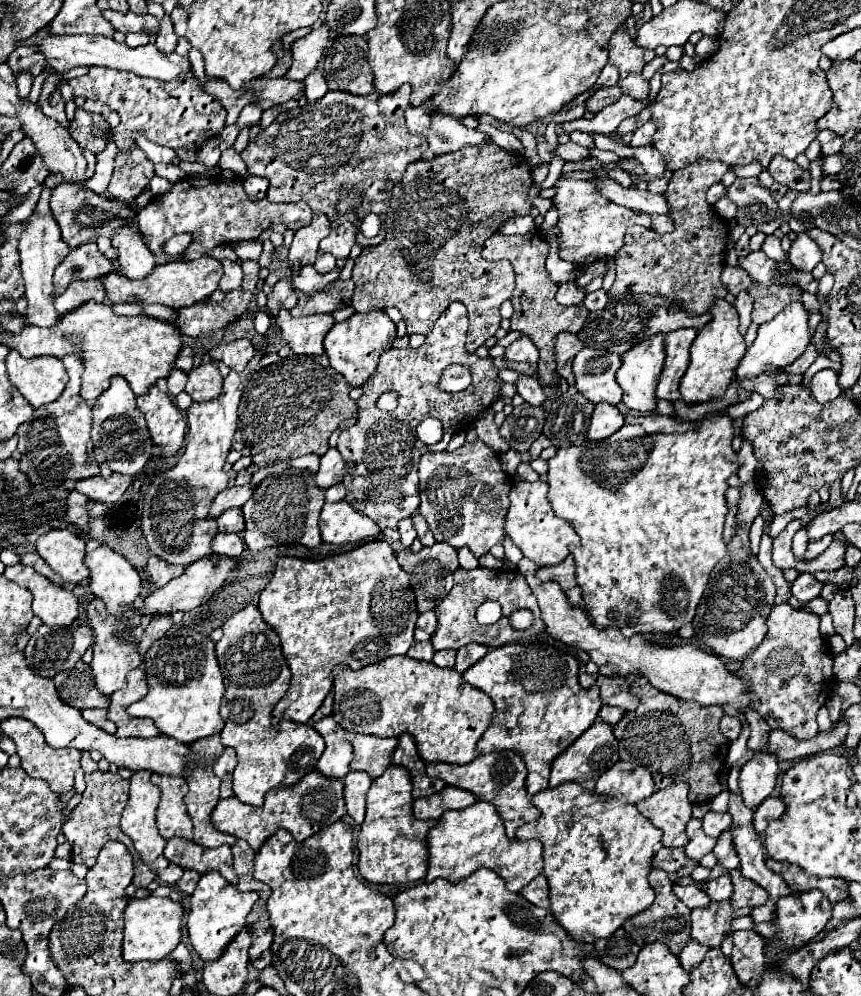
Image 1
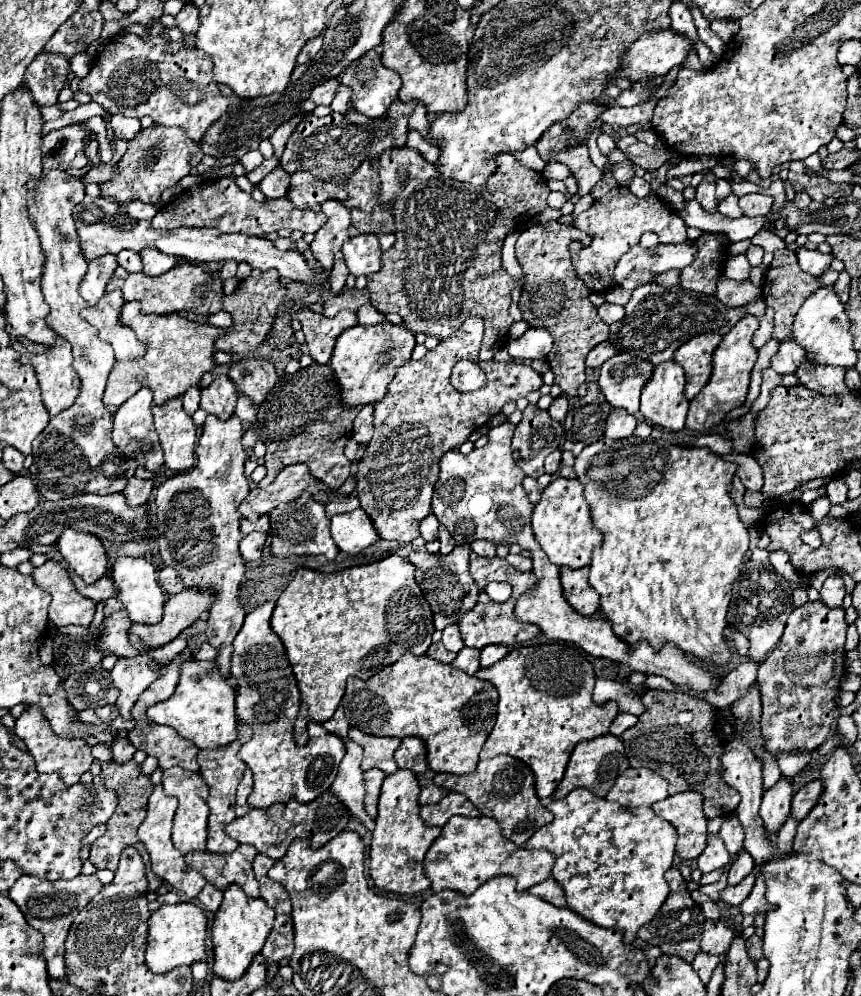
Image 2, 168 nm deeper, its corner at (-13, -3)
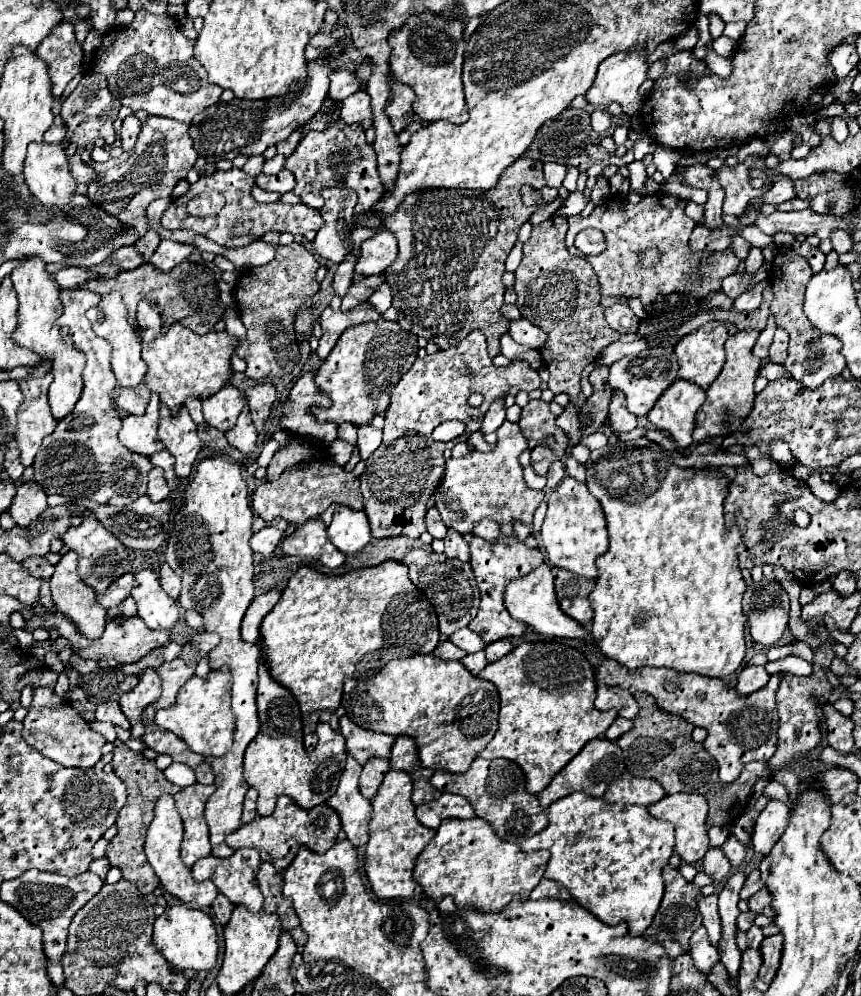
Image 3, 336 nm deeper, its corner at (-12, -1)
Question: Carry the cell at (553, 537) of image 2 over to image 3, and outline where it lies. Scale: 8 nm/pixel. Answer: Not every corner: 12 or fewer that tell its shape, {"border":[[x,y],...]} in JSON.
{"border":[[585,483],[549,495],[541,545],[585,579],[609,549],[605,513]]}

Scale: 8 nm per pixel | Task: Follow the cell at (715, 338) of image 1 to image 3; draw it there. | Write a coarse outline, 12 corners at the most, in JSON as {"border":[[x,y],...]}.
{"border":[[757,329],[725,341],[697,411],[695,445],[735,433],[755,403]]}

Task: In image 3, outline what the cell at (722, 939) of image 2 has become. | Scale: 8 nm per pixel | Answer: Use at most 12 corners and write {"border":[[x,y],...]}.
{"border":[[705,927],[693,933],[689,955],[699,971],[719,961],[717,947],[709,943]]}

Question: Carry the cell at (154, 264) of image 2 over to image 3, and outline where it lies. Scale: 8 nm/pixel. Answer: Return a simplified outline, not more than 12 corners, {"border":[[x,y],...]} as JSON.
{"border":[[161,241],[149,259],[169,271],[193,253],[191,243]]}

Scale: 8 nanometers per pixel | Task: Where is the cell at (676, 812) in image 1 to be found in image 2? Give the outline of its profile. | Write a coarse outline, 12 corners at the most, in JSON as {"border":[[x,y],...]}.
{"border":[[698,791],[652,805],[678,831],[676,853],[696,859],[706,847]]}

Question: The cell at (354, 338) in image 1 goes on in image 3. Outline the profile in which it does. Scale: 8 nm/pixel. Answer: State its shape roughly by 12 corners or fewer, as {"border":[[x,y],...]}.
{"border":[[397,321],[349,327],[321,363],[319,423],[369,425],[417,359]]}

